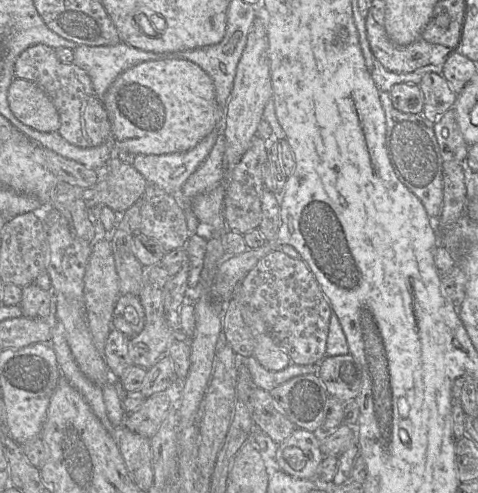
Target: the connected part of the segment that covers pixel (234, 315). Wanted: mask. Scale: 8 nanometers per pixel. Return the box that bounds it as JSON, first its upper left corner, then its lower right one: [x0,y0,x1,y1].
[222,250,331,365]

